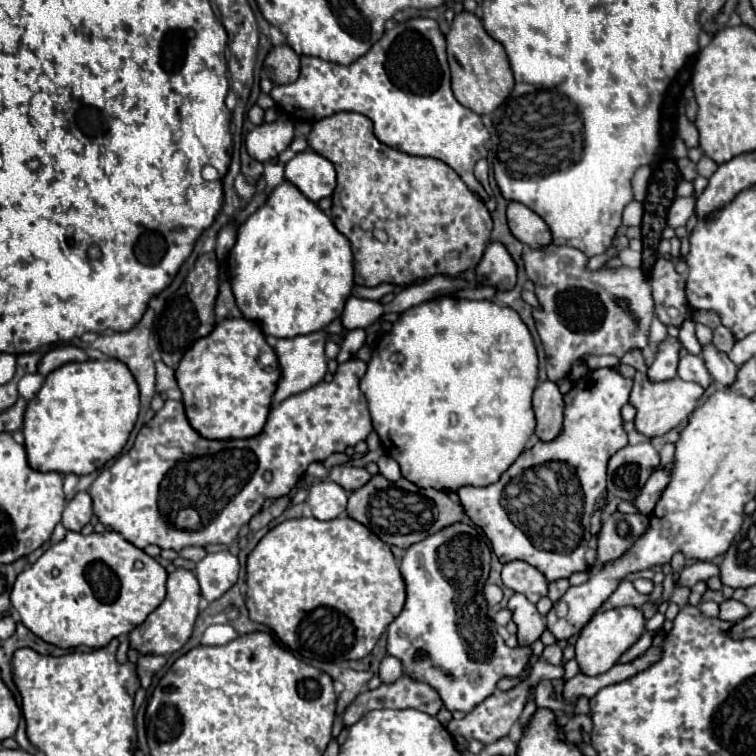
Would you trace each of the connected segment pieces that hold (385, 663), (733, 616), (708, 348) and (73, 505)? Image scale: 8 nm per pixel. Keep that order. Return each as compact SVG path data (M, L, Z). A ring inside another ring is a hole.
M387 654L387 656L381 660L379 676L381 676L381 680L387 682L387 684L389 684L389 682L395 682L397 678L401 678L401 676L403 676L403 664L401 664L401 660Z
M725 600L719 604L721 612L719 612L719 618L721 620L733 620L733 622L741 622L743 618L749 616L749 608L743 606L741 602L737 600Z
M713 344L701 346L701 358L705 360L705 366L707 366L709 374L713 376L713 380L719 382L721 386L727 386L727 382L735 380L737 366L729 360L729 356L725 352L717 350Z
M77 492L73 500L67 502L63 512L63 526L71 532L81 532L81 528L91 520L93 508L91 508L91 496L89 492Z

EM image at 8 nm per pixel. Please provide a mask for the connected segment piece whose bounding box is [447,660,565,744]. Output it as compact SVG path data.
M539 660L539 662L535 662L533 672L525 680L516 685L513 690L509 690L509 692L495 690L487 700L483 700L479 706L475 706L475 710L471 710L463 720L451 720L447 724L447 730L453 736L465 736L467 740L475 738L475 740L479 740L483 744L497 742L497 740L505 738L509 734L511 726L517 722L517 718L519 718L519 714L523 710L523 702L528 699L532 690L531 688L535 688L541 678L555 680L555 678L563 678L563 674L565 674L565 666L563 664L555 666L555 664L549 664L547 660Z

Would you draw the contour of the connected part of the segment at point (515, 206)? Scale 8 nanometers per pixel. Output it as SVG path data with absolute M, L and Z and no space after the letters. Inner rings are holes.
M509 202L507 220L509 220L509 228L511 228L513 236L517 240L521 240L523 244L527 244L527 246L547 246L547 244L551 244L549 226L531 208L527 208L519 202Z

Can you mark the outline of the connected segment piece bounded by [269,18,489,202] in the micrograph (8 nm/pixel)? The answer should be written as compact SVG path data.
M411 18L407 22L397 24L395 28L387 30L379 42L371 46L371 50L361 56L359 60L343 66L335 62L325 62L321 58L313 56L301 56L301 74L291 84L275 86L269 96L275 100L281 112L287 112L291 120L313 124L321 118L327 118L337 112L359 112L371 118L375 124L375 136L405 154L413 156L431 156L439 158L445 164L449 164L461 180L469 186L469 190L481 198L483 202L489 200L489 194L481 186L481 182L473 174L473 166L477 160L487 156L487 140L489 132L481 122L481 116L473 110L461 106L453 92L451 92L451 76L449 76L449 64L447 64L446 39L439 30L439 24L433 18Z

